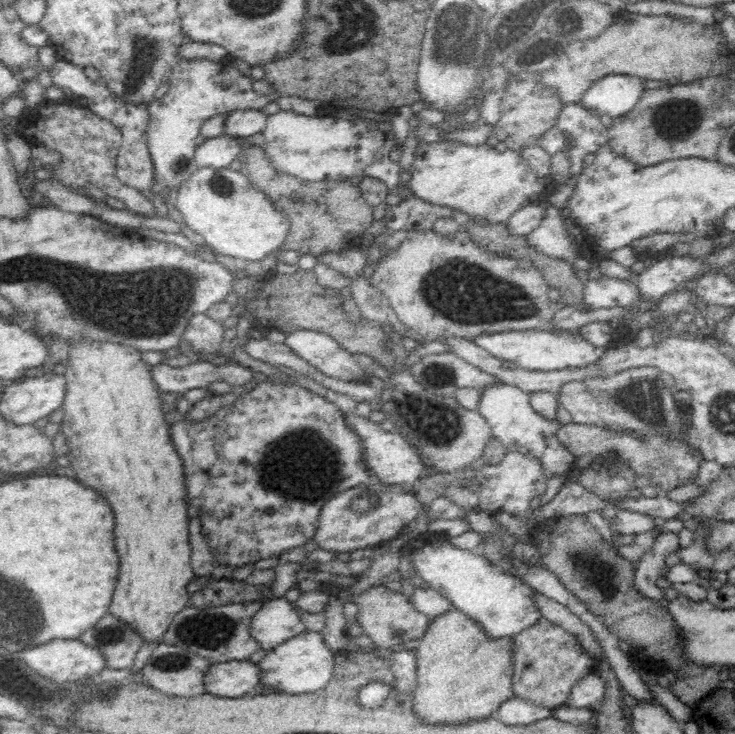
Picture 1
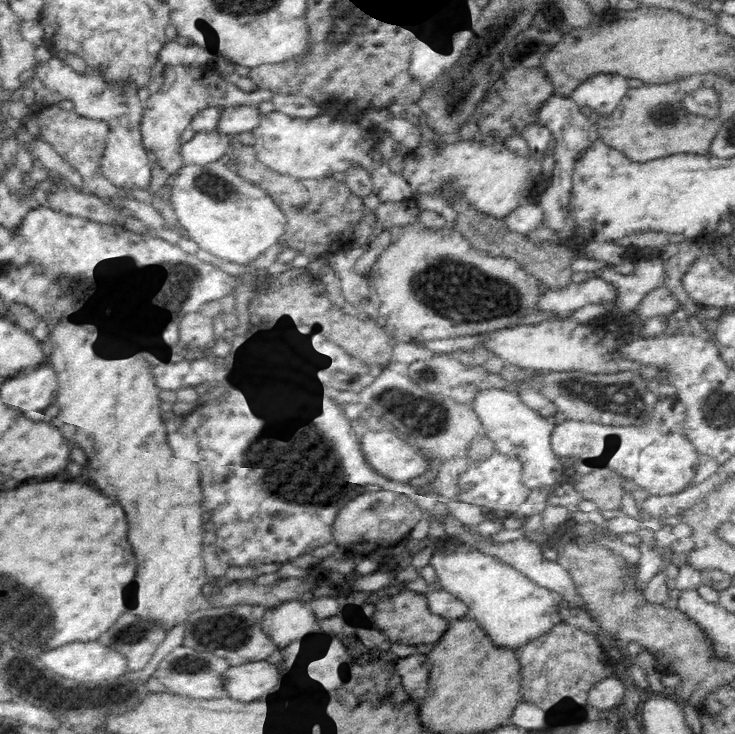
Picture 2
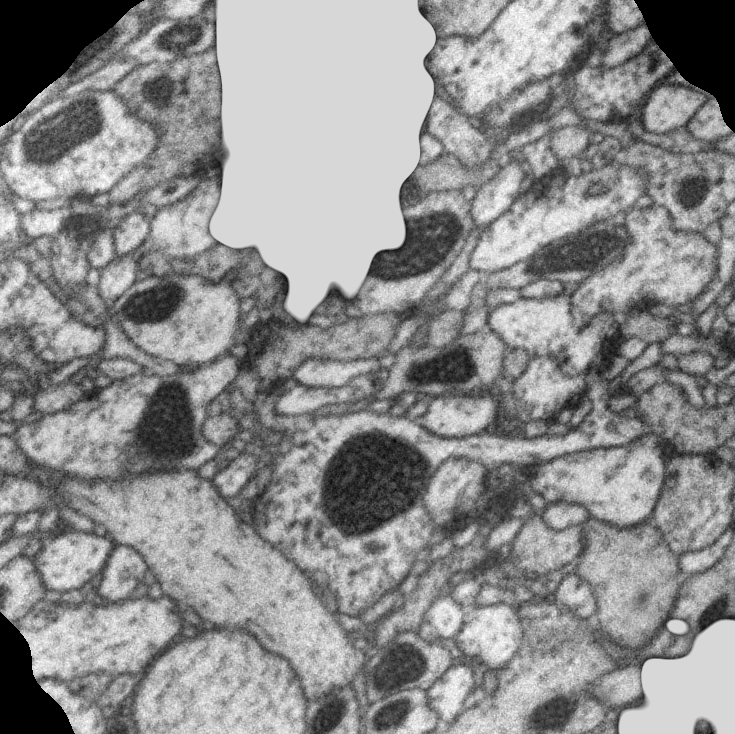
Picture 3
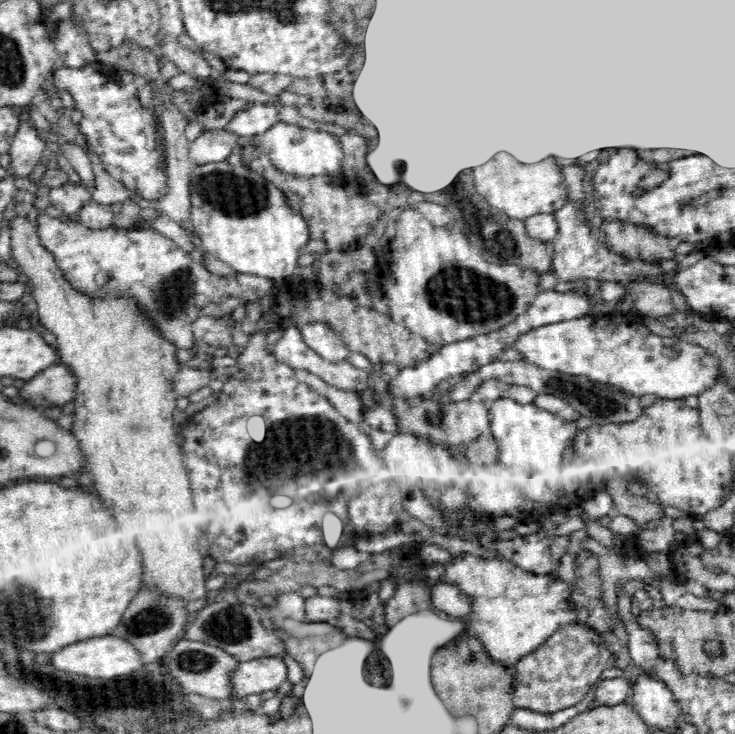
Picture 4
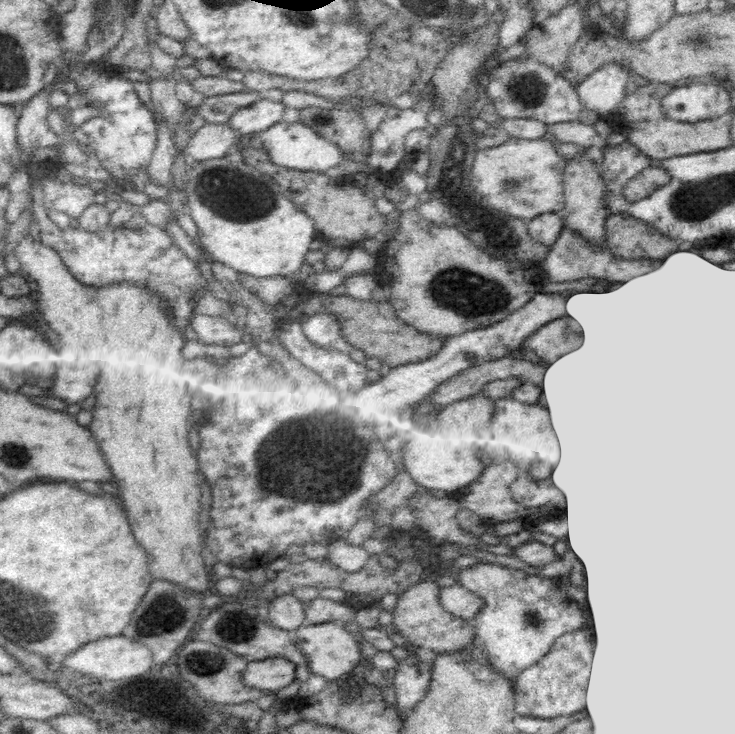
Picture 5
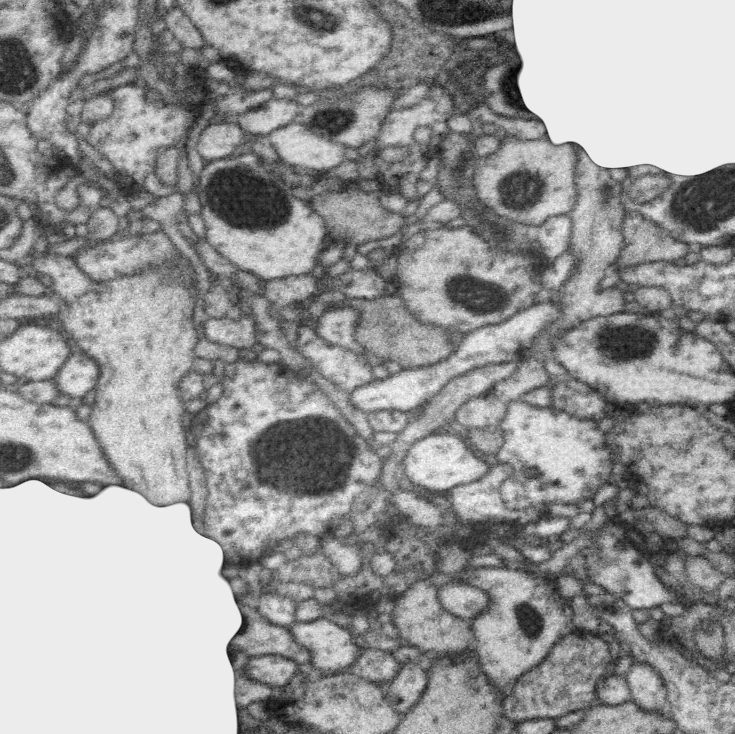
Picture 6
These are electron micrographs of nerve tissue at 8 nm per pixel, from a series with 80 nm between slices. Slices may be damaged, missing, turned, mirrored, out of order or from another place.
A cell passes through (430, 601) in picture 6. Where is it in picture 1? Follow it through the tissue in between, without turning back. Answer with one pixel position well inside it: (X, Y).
(388, 618)

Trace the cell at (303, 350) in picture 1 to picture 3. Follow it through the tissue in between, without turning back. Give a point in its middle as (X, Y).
(314, 372)

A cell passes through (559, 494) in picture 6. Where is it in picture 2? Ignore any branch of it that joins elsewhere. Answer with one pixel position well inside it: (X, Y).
(518, 432)

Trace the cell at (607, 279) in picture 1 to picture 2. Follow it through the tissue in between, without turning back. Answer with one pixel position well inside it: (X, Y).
(594, 291)

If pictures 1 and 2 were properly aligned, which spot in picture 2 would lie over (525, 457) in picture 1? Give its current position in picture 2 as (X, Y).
(514, 455)

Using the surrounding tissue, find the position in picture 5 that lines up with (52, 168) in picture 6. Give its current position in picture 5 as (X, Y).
(45, 167)

